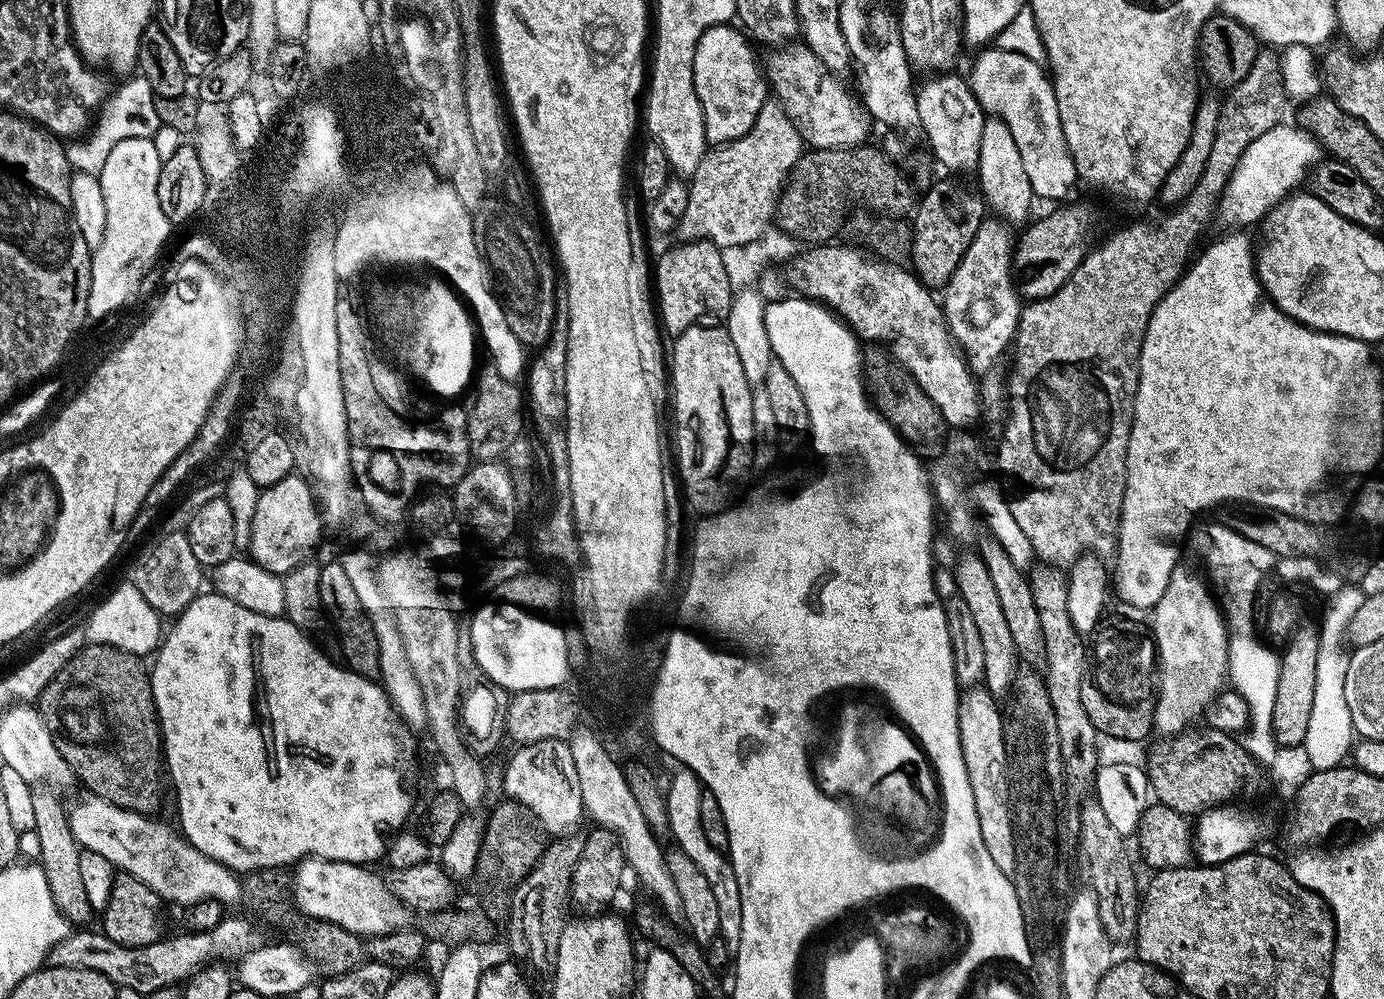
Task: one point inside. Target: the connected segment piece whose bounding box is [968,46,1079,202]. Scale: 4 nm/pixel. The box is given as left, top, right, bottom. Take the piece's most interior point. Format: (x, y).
(1011, 87)

